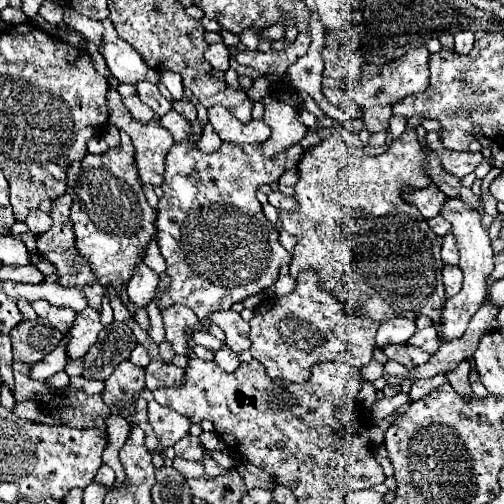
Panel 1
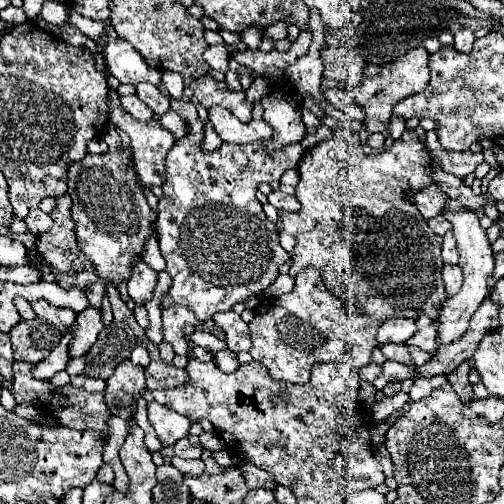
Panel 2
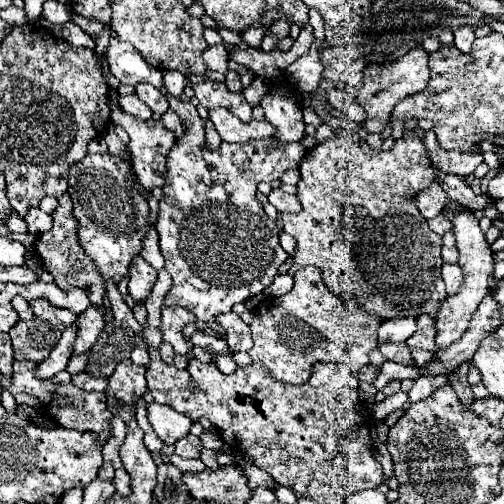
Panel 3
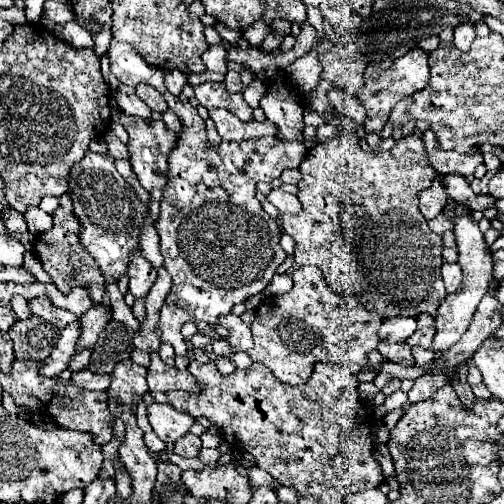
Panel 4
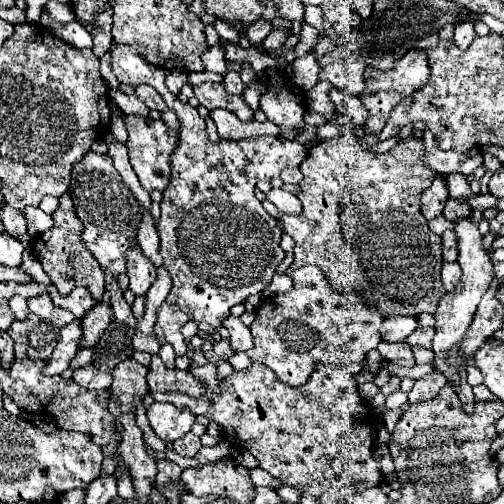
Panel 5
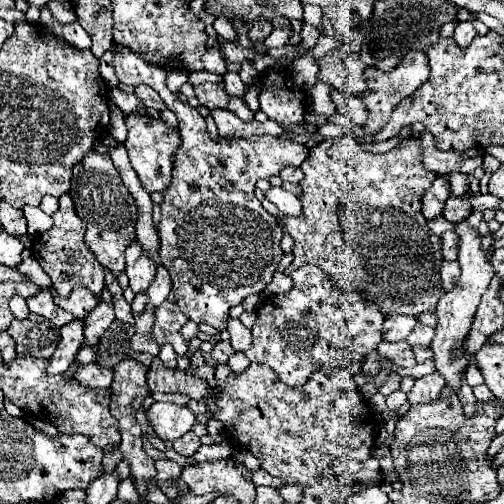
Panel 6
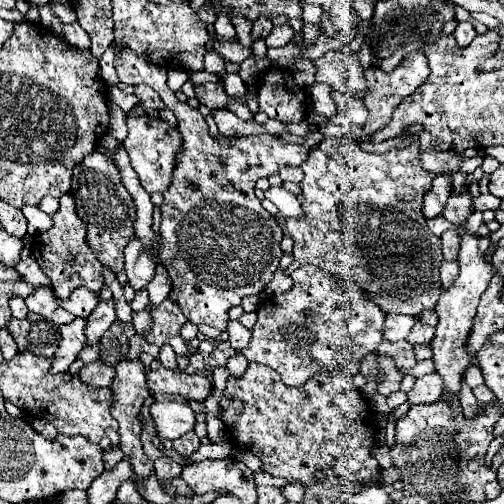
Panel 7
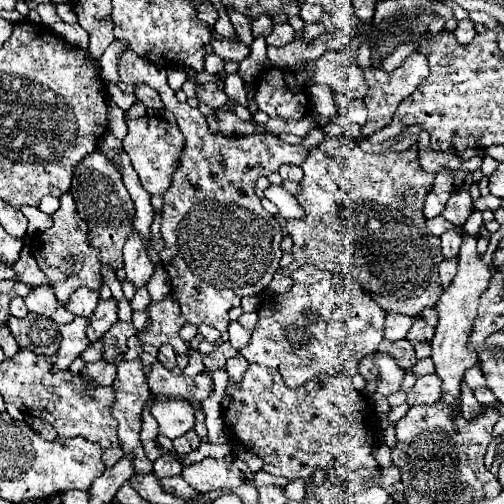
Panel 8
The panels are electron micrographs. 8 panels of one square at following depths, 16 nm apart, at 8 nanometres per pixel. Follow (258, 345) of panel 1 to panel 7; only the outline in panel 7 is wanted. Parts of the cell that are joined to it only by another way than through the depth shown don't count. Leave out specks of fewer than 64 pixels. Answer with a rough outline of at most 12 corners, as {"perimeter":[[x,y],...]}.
{"perimeter":[[300,266],[260,304],[244,356],[288,386],[356,376],[384,312]]}

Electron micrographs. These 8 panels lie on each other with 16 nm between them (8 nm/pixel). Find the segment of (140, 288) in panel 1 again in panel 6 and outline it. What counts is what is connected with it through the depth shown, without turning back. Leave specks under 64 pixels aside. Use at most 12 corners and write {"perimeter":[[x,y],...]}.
{"perimeter":[[140,244],[126,256],[126,274],[134,294],[148,290],[156,276],[154,262]]}

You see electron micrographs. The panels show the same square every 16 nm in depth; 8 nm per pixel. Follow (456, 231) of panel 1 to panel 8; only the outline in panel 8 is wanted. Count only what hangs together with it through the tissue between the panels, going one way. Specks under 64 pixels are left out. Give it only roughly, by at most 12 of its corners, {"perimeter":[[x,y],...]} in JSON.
{"perimeter":[[466,234],[458,274],[436,304],[430,342],[442,400],[456,402],[470,350],[480,294],[494,268]]}

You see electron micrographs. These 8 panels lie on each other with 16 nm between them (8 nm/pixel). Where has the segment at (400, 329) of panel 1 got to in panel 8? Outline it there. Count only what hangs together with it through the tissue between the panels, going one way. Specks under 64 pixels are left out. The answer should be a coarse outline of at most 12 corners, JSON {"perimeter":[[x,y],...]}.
{"perimeter":[[386,314],[384,338],[390,342],[408,336],[414,316]]}

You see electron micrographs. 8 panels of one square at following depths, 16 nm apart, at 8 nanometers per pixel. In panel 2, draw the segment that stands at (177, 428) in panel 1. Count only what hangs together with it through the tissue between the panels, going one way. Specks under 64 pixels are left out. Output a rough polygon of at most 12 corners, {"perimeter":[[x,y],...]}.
{"perimeter":[[150,402],[150,422],[162,446],[192,426],[176,410]]}

